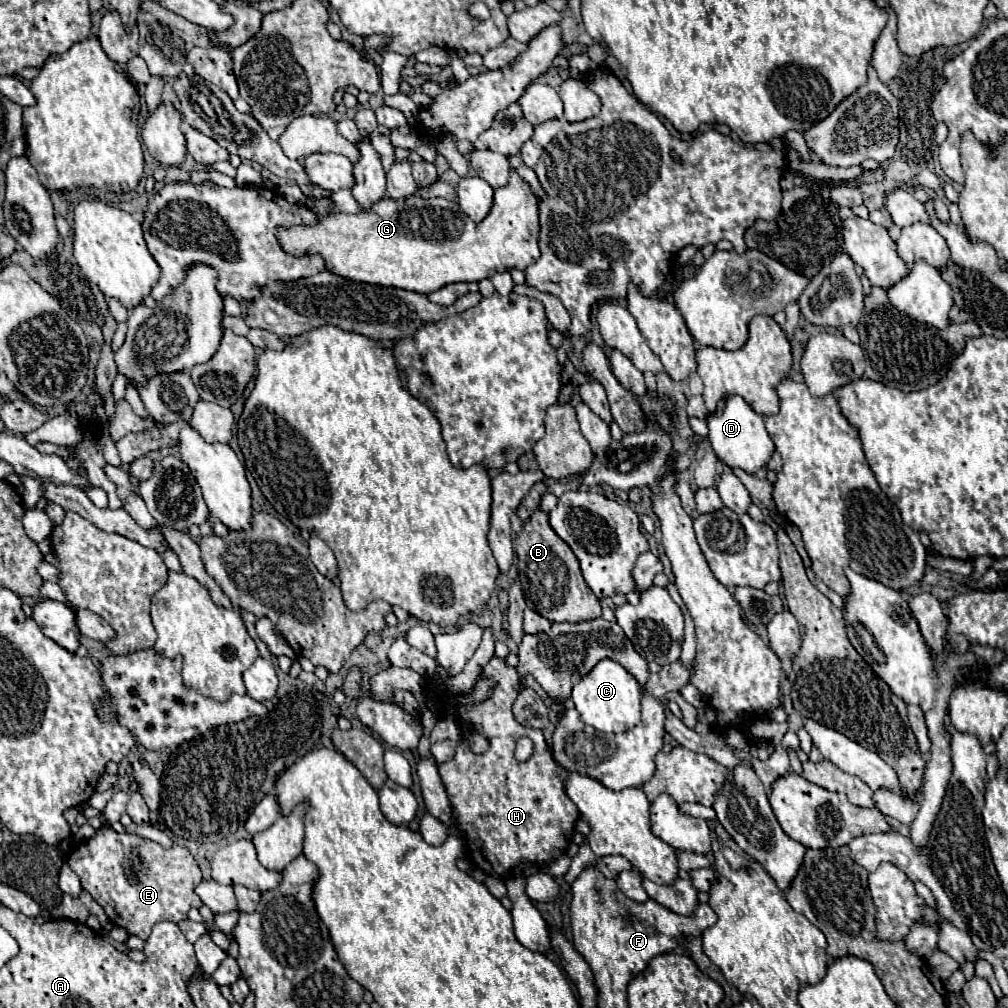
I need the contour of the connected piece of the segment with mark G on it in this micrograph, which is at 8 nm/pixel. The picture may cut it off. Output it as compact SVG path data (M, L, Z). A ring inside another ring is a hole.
M511 171L509 183L495 189L491 211L481 223L473 223L455 201L413 195L403 201L385 197L371 211L357 215L329 213L311 227L279 227L277 237L281 247L291 255L321 253L327 269L335 275L429 295L449 283L479 283L497 271L525 269L535 263L539 259L537 203L539 199L529 183Z

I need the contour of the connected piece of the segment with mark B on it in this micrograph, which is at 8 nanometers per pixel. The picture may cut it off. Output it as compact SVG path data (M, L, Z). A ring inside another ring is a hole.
M535 509L529 521L517 533L517 571L523 589L523 597L529 609L535 609L539 615L553 623L581 623L601 617L599 599L583 581L579 561L571 547L551 529L549 515L543 509Z

